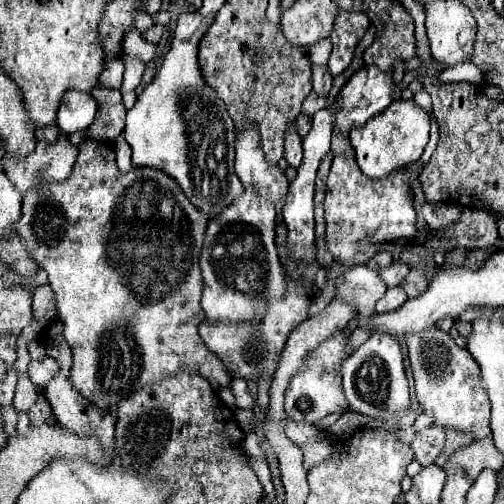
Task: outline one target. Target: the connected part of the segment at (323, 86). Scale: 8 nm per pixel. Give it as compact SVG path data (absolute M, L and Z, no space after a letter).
M314 73L312 75L312 85L314 85L316 93L328 95L328 91L332 89L332 77L330 77L330 73Z

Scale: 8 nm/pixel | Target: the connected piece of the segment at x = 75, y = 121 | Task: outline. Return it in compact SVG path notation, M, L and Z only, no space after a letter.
M68 91L64 93L60 107L56 111L56 127L64 135L72 135L76 131L88 129L94 115L96 115L96 99L90 93L82 91Z

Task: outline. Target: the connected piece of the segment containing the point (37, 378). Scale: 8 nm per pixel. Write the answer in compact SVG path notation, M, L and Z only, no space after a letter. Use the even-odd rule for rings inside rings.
M50 357L34 359L34 361L30 361L30 365L28 365L28 377L30 377L30 381L32 381L34 385L38 385L38 387L46 385L56 371L58 371L58 365L56 365L56 361L50 359Z

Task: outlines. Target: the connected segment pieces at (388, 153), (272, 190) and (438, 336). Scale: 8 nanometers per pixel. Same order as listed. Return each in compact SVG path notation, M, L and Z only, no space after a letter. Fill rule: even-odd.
M398 99L388 107L388 113L372 117L364 127L352 127L350 143L356 151L356 161L364 175L380 179L398 167L406 167L422 157L430 137L430 115L414 101Z
M252 127L248 131L236 131L234 151L234 169L240 181L244 185L254 183L260 189L260 195L268 195L280 211L284 207L288 179L278 165L272 167L270 163L264 163L264 151L260 151L260 139L256 139L256 131L252 131Z
M430 327L422 333L408 333L406 347L416 381L418 401L424 411L434 417L434 423L442 425L445 433L452 429L464 435L472 435L472 441L488 437L488 393L480 383L480 367L472 359L472 355L468 355L466 349L458 347L452 337L438 327Z

